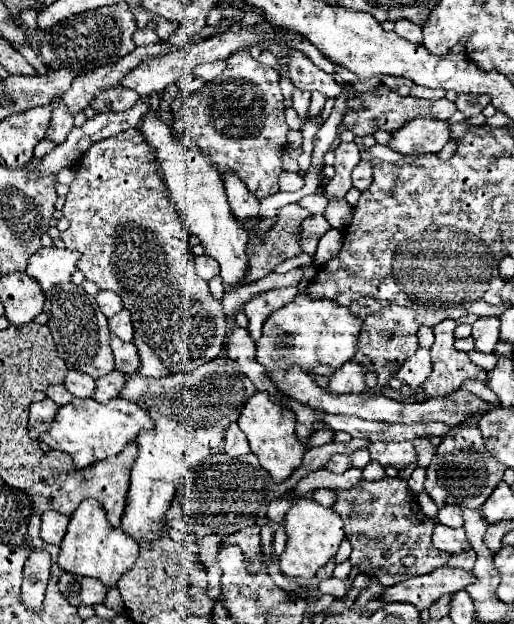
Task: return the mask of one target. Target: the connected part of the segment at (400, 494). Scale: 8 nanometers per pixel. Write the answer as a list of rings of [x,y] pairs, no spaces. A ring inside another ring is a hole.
[[[385,476],[383,480],[377,480],[377,482],[361,480],[353,490],[333,488],[333,492],[337,500],[332,509],[343,516],[347,540],[353,546],[349,562],[359,572],[373,576],[383,586],[391,586],[405,580],[407,576],[425,574],[437,566],[447,564],[451,554],[441,552],[431,544],[437,516],[427,516],[421,510],[415,494],[411,492],[409,484],[401,476],[395,476],[395,478]],[[385,550],[389,550],[389,558],[383,558]],[[407,554],[413,554],[417,558],[415,566],[411,566],[409,570],[403,566],[399,568],[401,558]],[[363,560],[369,560],[369,562],[363,564]]]

